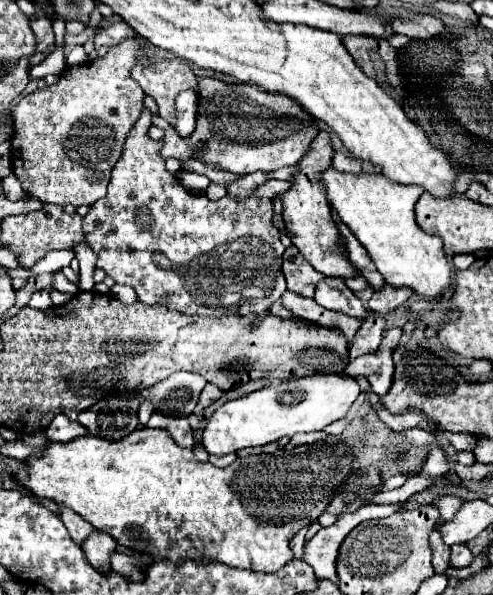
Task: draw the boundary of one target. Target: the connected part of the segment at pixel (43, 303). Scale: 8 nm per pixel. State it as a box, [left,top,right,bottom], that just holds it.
[29,291,53,311]

